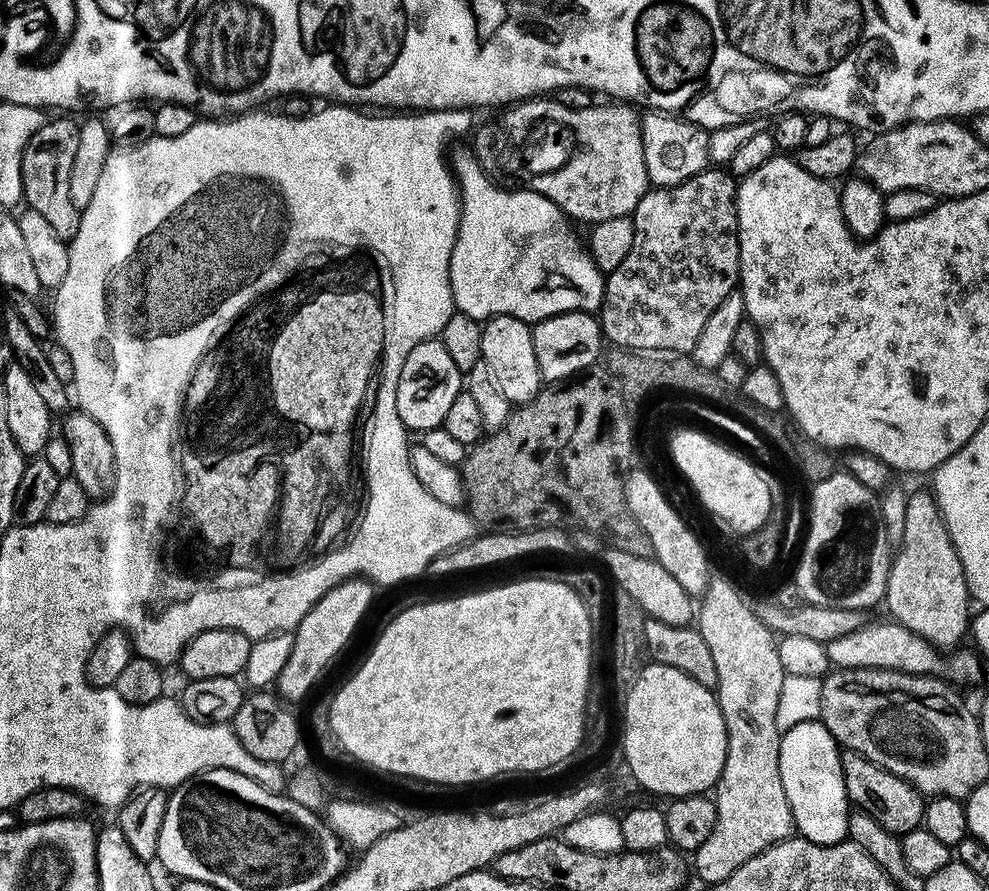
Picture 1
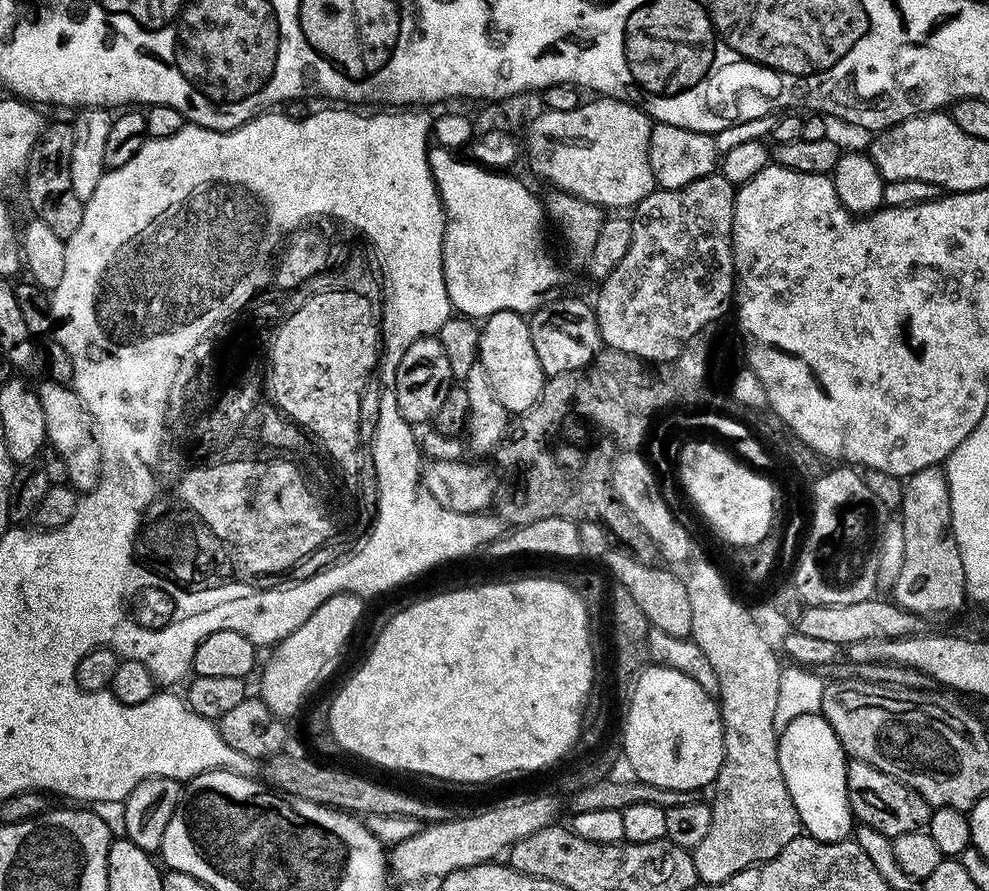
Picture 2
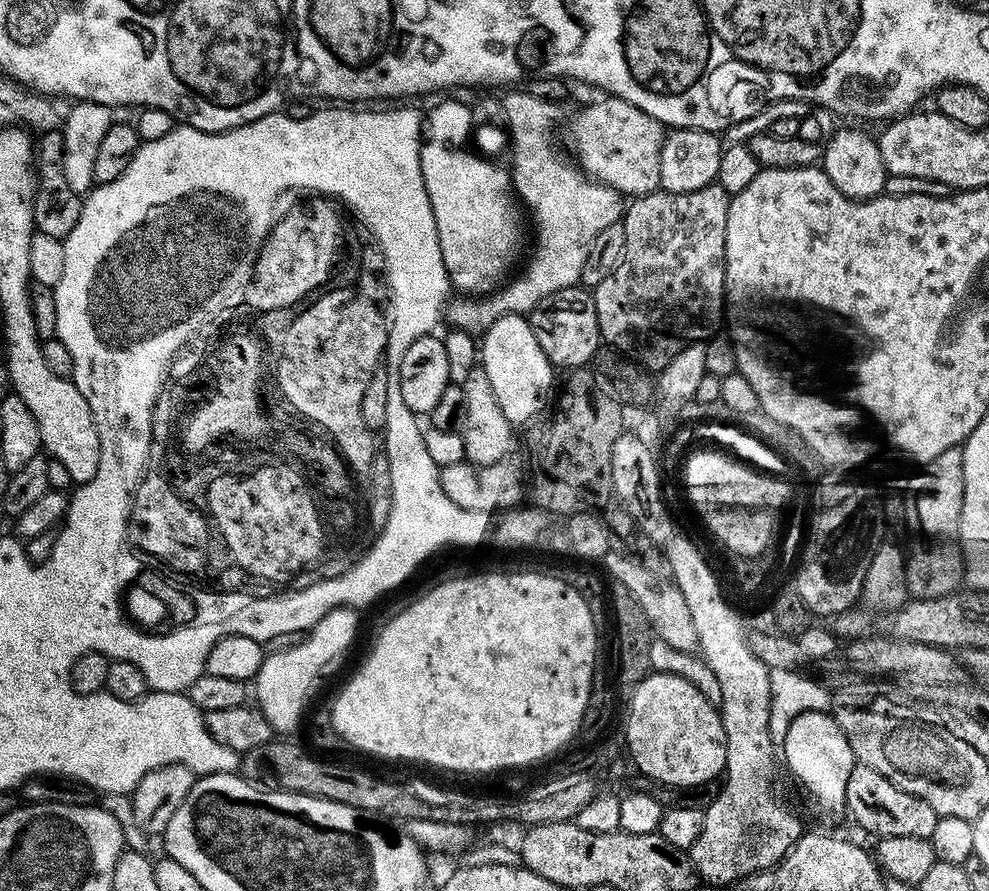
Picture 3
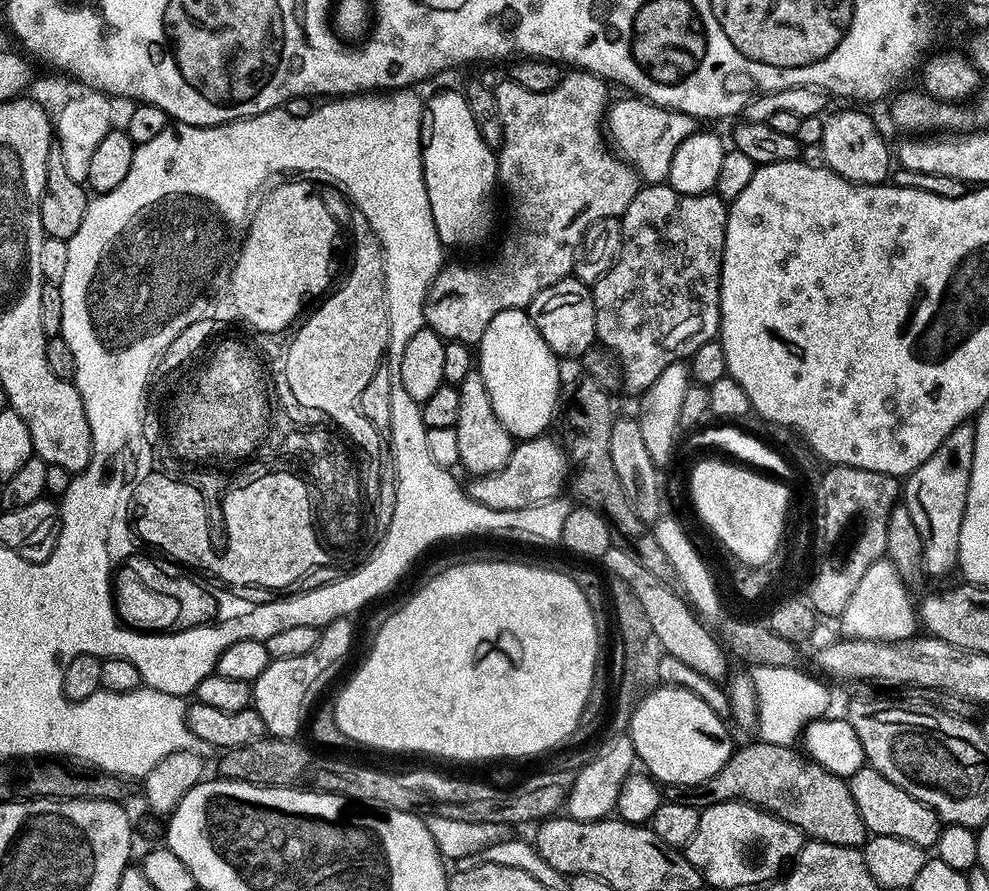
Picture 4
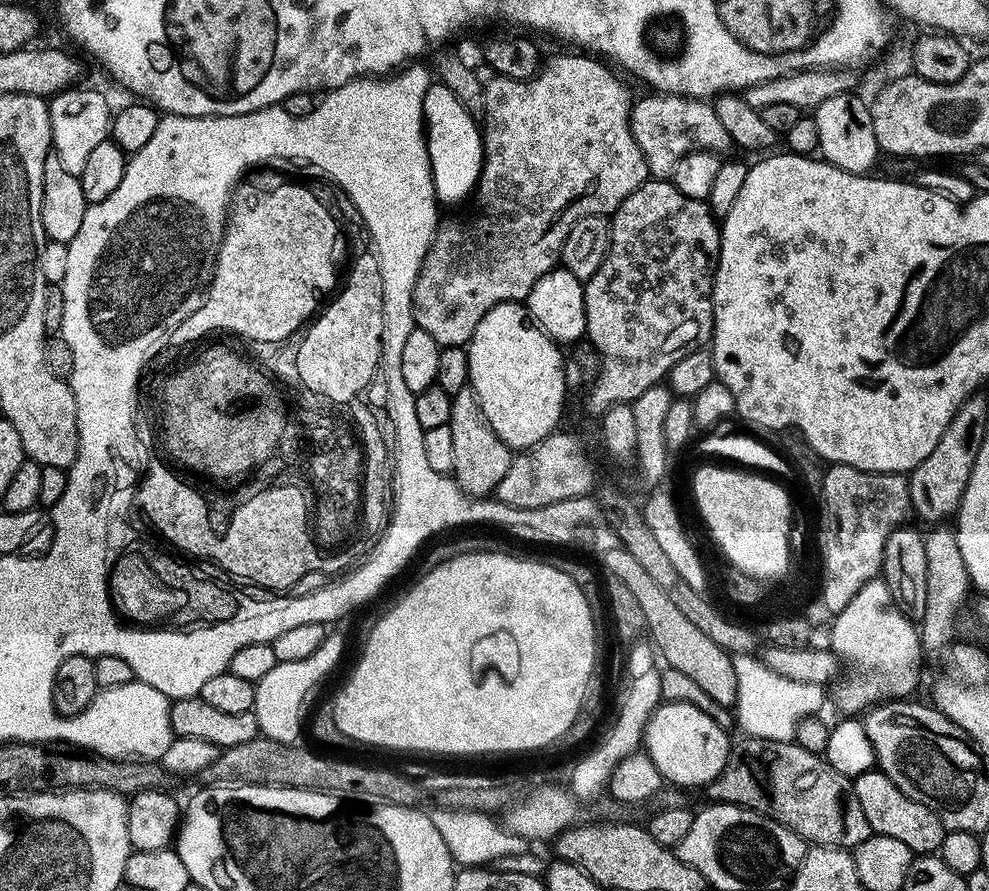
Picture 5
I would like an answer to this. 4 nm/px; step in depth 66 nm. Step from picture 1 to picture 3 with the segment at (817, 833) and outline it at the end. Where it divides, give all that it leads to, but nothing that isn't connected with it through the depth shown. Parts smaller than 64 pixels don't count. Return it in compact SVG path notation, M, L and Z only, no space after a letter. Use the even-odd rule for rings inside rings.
M807 711L794 718L787 730L782 745L782 758L786 760L789 770L814 798L818 809L830 812L840 806L846 788L846 779L858 761L850 748L850 742L842 733L836 719L829 713Z

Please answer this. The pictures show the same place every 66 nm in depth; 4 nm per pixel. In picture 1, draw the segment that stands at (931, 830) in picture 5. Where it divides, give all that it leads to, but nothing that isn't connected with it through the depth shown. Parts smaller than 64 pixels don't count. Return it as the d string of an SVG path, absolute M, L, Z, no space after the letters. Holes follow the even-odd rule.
M841 751L840 758L849 805L870 814L874 822L878 822L880 826L886 826L886 830L890 830L898 837L923 825L926 800L913 784L890 774L890 770L870 762L857 752Z

